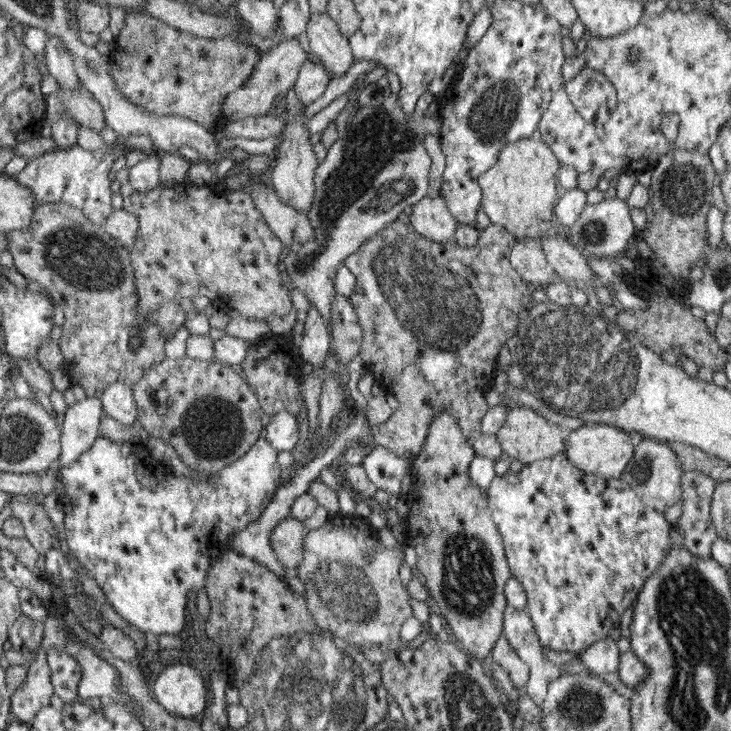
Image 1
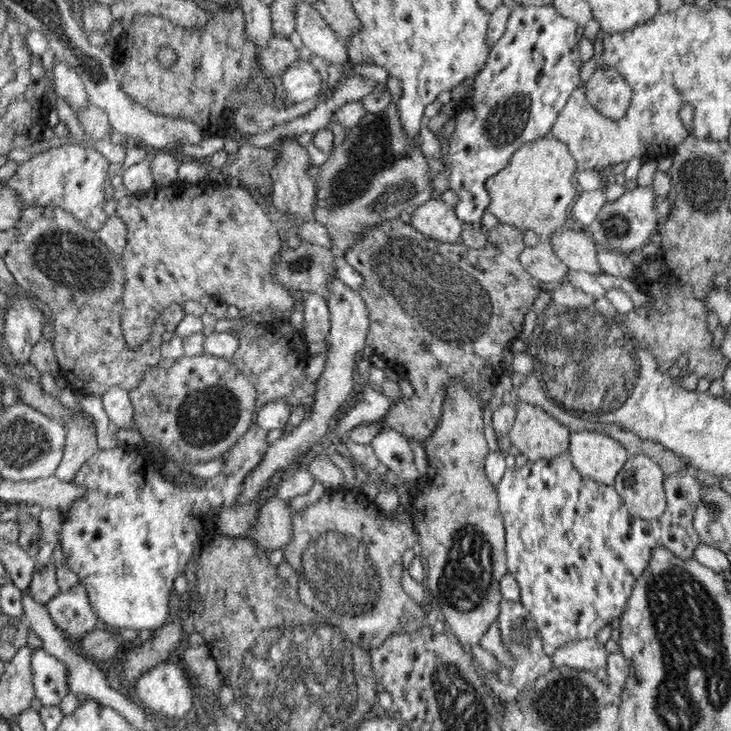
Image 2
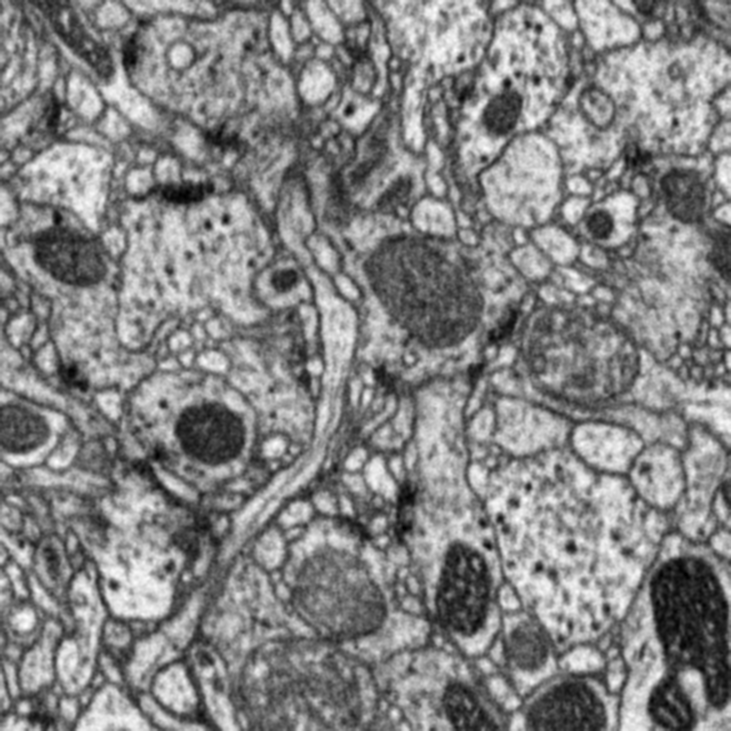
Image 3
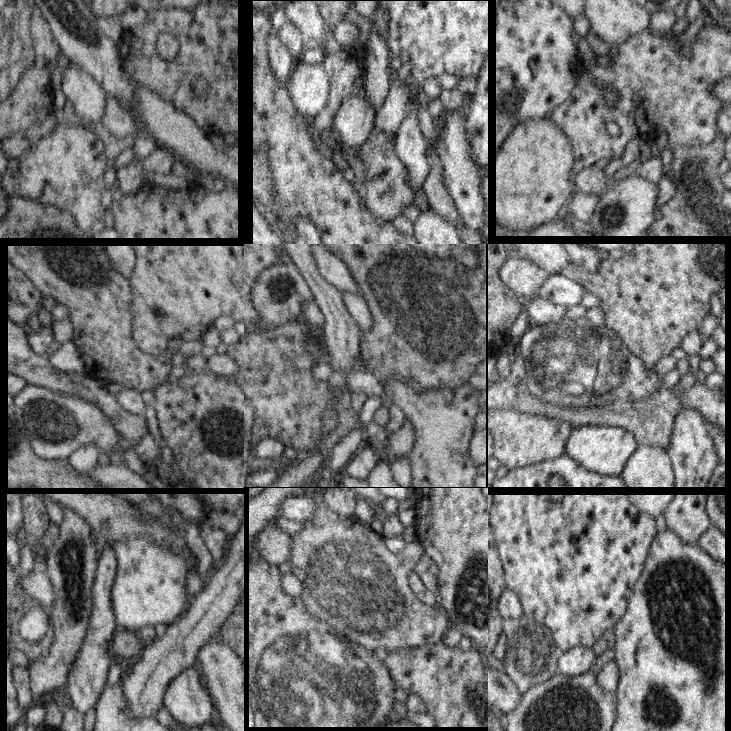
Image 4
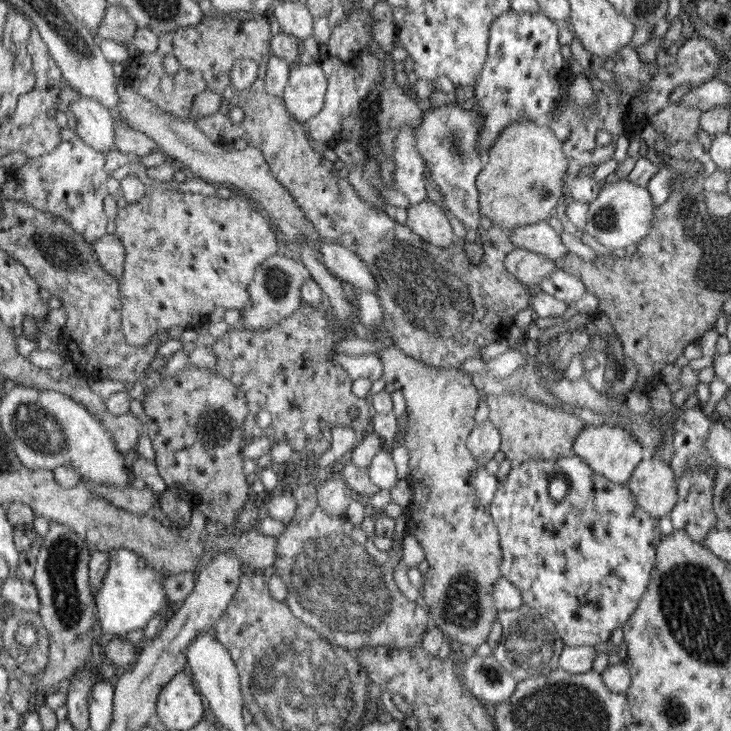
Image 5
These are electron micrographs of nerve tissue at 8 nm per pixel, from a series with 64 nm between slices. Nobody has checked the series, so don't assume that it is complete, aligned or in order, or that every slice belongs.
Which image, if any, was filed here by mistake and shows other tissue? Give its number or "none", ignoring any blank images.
none

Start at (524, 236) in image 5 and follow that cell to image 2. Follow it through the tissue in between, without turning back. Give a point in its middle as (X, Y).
(576, 249)

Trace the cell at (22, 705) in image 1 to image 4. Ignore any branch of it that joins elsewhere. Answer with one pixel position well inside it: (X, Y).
(72, 563)

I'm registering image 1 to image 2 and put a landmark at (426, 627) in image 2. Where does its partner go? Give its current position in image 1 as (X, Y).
(432, 639)

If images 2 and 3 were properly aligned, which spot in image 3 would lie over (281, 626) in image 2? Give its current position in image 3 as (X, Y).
(282, 638)

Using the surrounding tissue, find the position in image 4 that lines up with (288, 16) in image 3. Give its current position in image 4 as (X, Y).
(282, 19)

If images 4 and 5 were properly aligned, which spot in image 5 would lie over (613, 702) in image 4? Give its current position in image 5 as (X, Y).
(624, 702)

